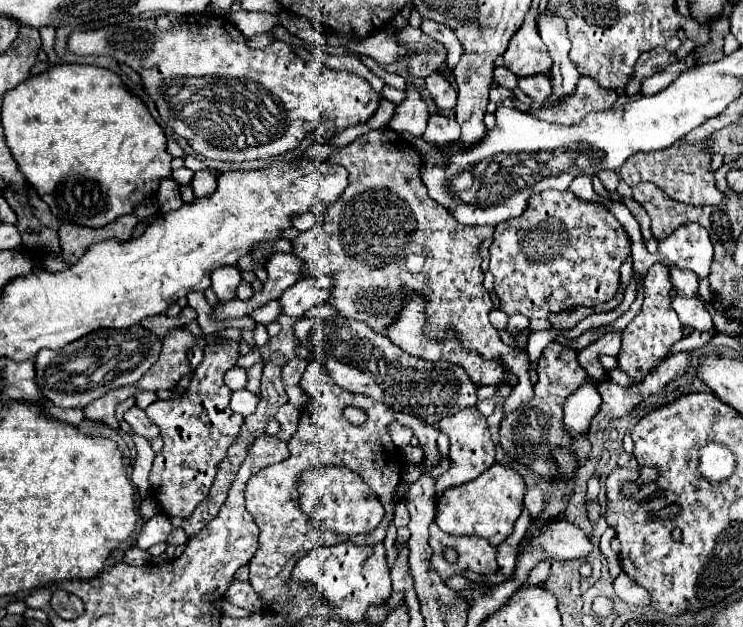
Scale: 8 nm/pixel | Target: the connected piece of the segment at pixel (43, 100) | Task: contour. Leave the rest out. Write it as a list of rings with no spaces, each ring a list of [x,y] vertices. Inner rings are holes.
[[[60,64],[28,78],[4,96],[2,126],[6,144],[10,146],[20,172],[60,222],[102,228],[118,216],[132,214],[136,206],[158,190],[160,180],[170,178],[172,174],[172,156],[166,152],[164,130],[152,118],[148,106],[126,90],[120,76],[106,68]]]

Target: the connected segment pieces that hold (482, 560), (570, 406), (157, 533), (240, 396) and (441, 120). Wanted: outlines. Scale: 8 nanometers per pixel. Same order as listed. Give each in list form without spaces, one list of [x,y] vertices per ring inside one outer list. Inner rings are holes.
[[[436,524],[430,526],[430,546],[434,550],[432,564],[436,566],[436,572],[442,580],[448,580],[450,576],[462,576],[464,570],[476,572],[476,574],[494,574],[498,570],[496,564],[496,546],[490,542],[484,542],[486,538],[480,536],[452,536],[442,532]],[[444,548],[454,548],[458,558],[456,562],[446,562],[442,556]]]
[[[588,378],[564,402],[564,430],[572,438],[586,434],[590,428],[590,420],[596,416],[600,404],[602,396],[598,392],[598,384],[592,378]]]
[[[162,512],[154,514],[148,522],[144,522],[142,526],[142,532],[138,534],[138,540],[136,540],[136,546],[140,550],[148,550],[152,544],[158,544],[158,542],[164,542],[168,538],[168,534],[172,532],[172,524],[170,524],[170,518]]]
[[[238,390],[238,392],[232,392],[232,410],[242,414],[242,416],[250,416],[254,410],[256,410],[256,404],[258,404],[258,396],[250,394],[248,390]]]
[[[432,114],[428,118],[428,128],[422,136],[424,142],[428,144],[448,144],[448,142],[456,142],[460,138],[460,124],[454,118],[446,118],[440,114]]]

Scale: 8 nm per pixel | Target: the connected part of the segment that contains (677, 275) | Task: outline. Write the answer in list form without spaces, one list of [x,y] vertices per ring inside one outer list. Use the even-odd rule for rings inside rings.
[[[670,268],[670,274],[672,274],[674,292],[684,294],[688,298],[698,296],[698,278],[696,278],[696,274],[692,274],[688,270],[672,270],[672,268]]]

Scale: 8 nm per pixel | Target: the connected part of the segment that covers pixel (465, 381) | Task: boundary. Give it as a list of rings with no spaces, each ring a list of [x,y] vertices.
[[[302,316],[294,322],[294,336],[314,360],[324,364],[330,378],[344,390],[364,394],[384,402],[388,408],[416,414],[422,422],[436,424],[448,414],[456,414],[466,406],[478,402],[476,384],[468,378],[464,368],[450,362],[426,362],[406,354],[392,344],[384,334],[368,330],[362,322],[348,318],[310,318]]]

